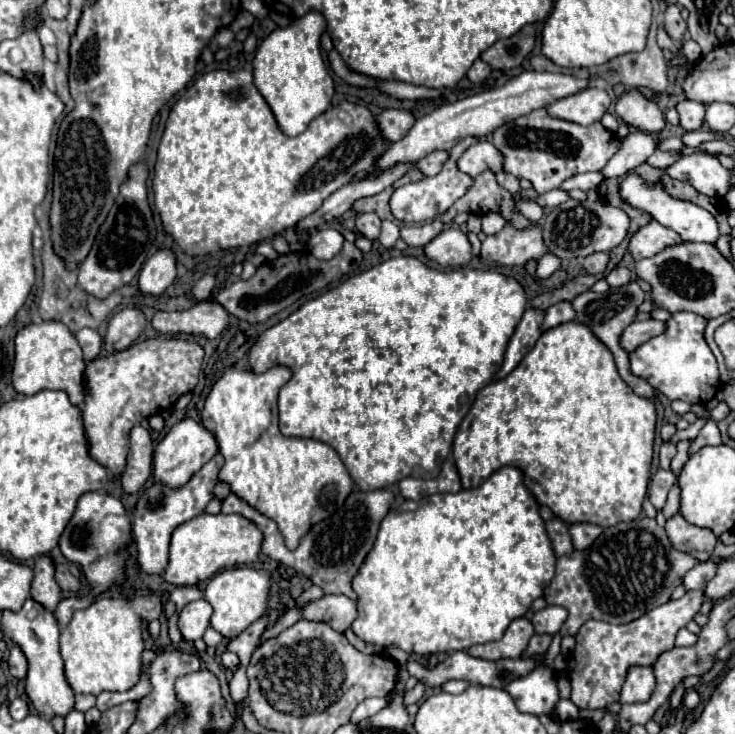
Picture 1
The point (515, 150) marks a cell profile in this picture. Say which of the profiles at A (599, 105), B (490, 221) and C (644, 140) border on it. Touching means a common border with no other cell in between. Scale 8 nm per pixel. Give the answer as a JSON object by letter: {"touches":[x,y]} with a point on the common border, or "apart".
{"A":{"touches":[569,120]},"B":"apart","C":{"touches":[612,155]}}

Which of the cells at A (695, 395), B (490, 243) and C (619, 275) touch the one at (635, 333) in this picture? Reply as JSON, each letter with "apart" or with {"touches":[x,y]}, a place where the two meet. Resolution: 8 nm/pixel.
{"A":{"touches":[650,338]},"B":"apart","C":"apart"}

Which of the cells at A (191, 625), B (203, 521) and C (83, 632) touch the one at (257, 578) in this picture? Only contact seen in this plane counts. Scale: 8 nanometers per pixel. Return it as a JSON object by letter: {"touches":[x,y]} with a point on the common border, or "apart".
{"A":{"touches":[212,608]},"B":{"touches":[221,570]},"C":"apart"}

